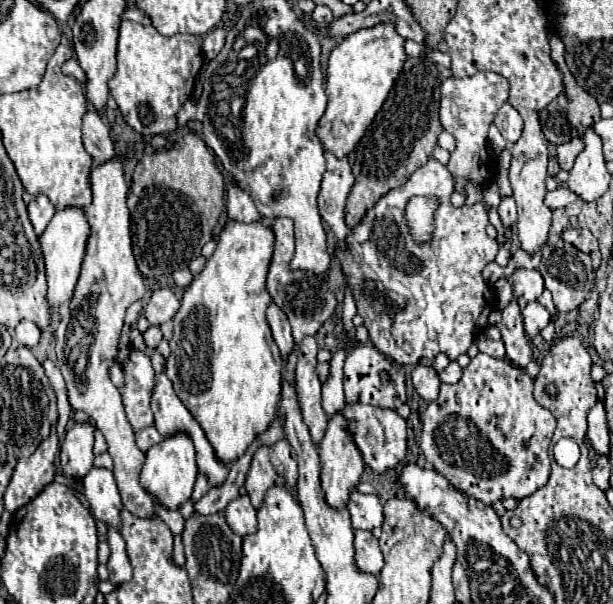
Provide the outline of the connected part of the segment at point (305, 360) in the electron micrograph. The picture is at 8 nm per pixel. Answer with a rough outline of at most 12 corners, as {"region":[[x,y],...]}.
{"region":[[305,337],[295,369],[299,409],[311,441],[321,443],[327,413],[317,379],[317,343]]}

